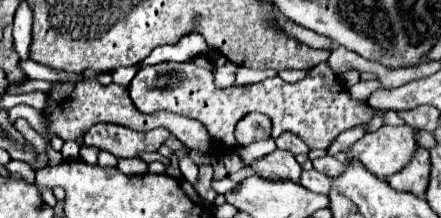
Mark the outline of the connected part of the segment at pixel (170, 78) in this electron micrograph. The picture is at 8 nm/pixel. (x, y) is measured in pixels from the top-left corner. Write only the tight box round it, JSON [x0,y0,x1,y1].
[128,62,372,152]

